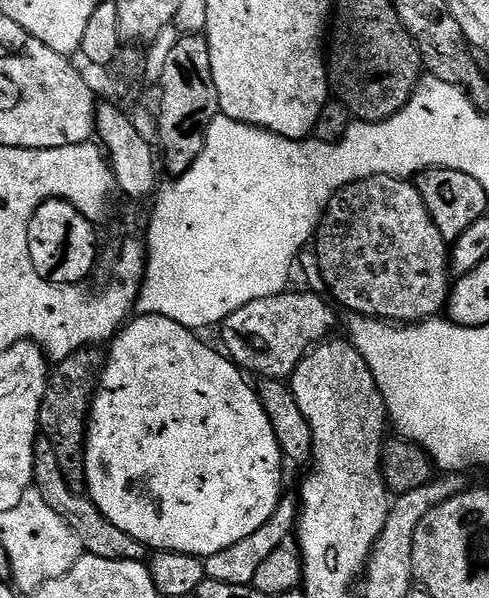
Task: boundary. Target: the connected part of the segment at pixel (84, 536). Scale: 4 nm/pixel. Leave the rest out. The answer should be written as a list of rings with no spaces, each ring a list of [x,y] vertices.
[[[40,436],[39,440],[35,442],[33,471],[35,472],[34,488],[39,490],[45,503],[49,503],[49,507],[53,507],[53,511],[57,511],[57,515],[66,519],[71,530],[77,535],[80,546],[90,556],[114,561],[146,562],[148,560],[147,546],[141,544],[137,539],[133,539],[133,535],[125,535],[125,531],[121,531],[121,527],[113,527],[113,523],[109,523],[109,519],[105,519],[105,515],[101,515],[99,508],[92,503],[90,496],[74,493],[69,487],[69,483],[65,483],[65,475],[61,475],[61,467],[57,463],[57,455],[53,451],[53,443],[49,443],[47,437]]]

